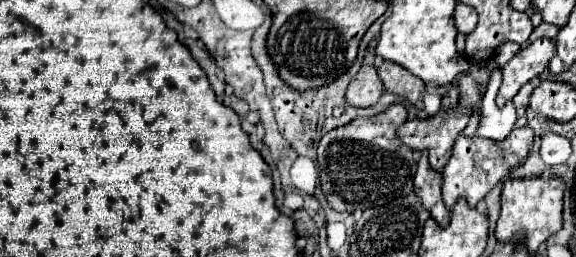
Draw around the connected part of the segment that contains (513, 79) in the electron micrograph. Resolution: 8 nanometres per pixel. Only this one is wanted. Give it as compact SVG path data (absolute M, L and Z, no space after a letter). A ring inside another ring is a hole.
M538 39L530 47L520 49L520 53L502 67L502 87L498 91L496 103L502 107L506 101L510 101L524 83L528 83L534 77L540 77L540 73L548 67L550 59L556 55L556 45L552 39Z

